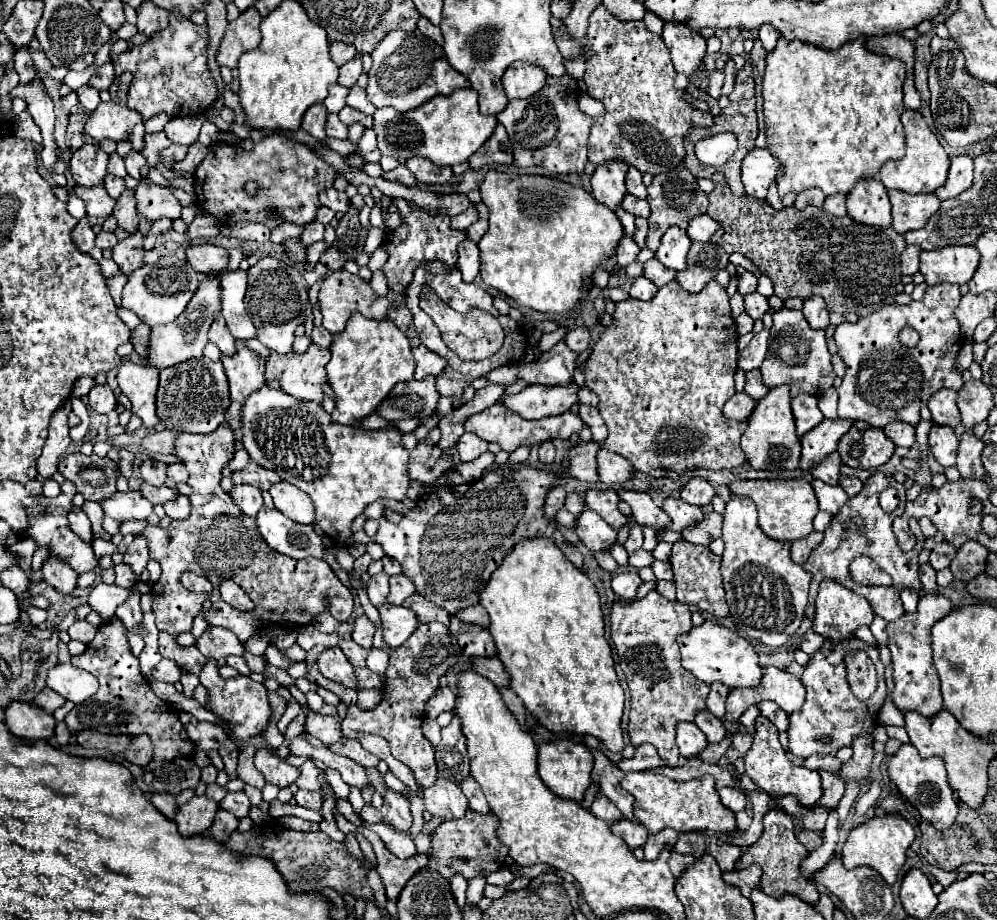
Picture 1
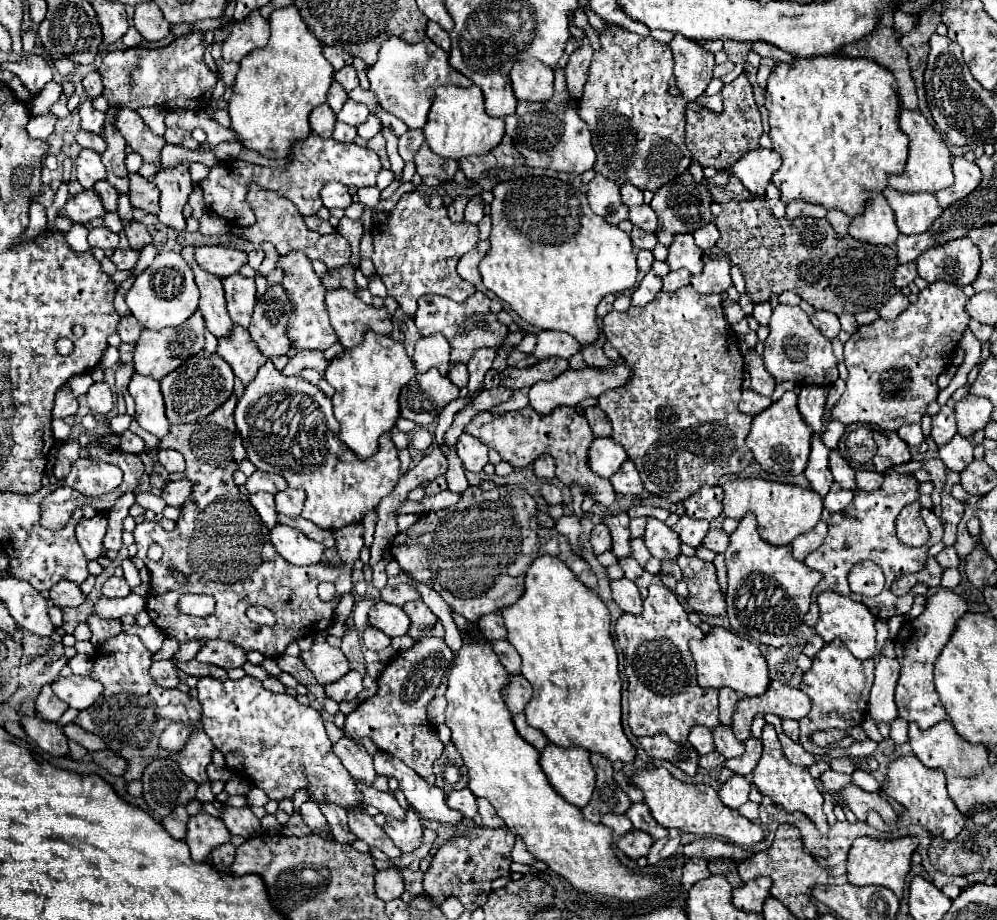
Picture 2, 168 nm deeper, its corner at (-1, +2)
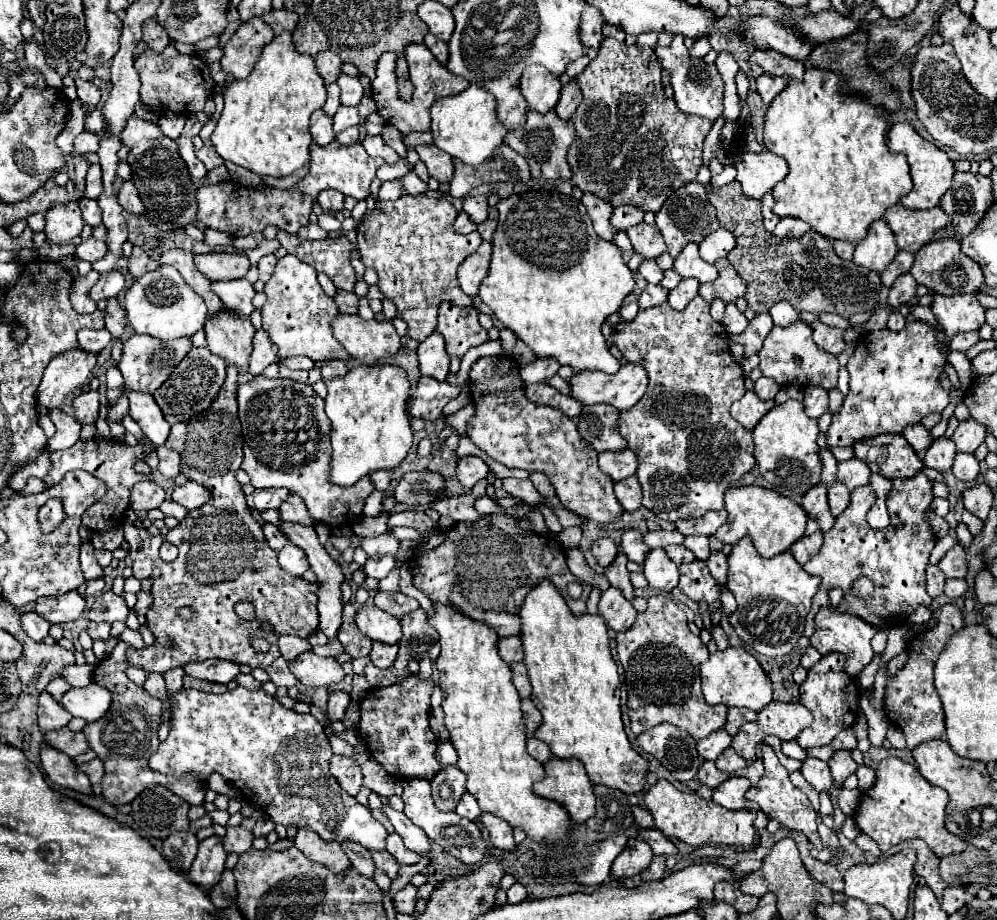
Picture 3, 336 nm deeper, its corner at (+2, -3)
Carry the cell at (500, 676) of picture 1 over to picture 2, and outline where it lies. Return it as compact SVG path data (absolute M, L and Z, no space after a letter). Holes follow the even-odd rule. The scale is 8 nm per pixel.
M509 675L509 683L503 689L505 703L511 713L521 713L523 705L531 699L531 685L523 675Z

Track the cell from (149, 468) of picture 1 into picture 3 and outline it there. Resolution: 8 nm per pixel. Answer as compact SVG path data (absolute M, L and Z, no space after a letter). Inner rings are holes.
M138 482L130 494L132 510L154 510L164 502L164 490L156 482Z

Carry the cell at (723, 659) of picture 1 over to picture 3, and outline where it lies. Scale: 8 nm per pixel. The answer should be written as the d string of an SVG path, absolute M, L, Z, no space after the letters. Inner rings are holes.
M726 648L724 652L710 654L710 660L702 664L702 692L708 704L724 704L750 708L760 712L766 704L772 702L772 682L758 664L758 660L748 654L744 648Z

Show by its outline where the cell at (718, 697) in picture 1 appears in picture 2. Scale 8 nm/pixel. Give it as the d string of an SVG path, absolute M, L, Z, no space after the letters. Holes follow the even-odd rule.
M729 687L719 689L719 721L723 725L731 725L731 713L739 699L741 699L741 695L737 695L733 689L729 689Z

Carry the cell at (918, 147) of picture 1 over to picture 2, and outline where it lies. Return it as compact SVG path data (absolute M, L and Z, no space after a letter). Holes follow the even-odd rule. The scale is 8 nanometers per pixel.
M903 109L899 117L899 127L909 137L909 159L905 163L903 173L889 175L889 187L895 191L907 191L907 193L919 193L929 191L935 193L939 189L953 185L953 169L951 169L951 153L941 135L929 125L929 121L919 111Z

